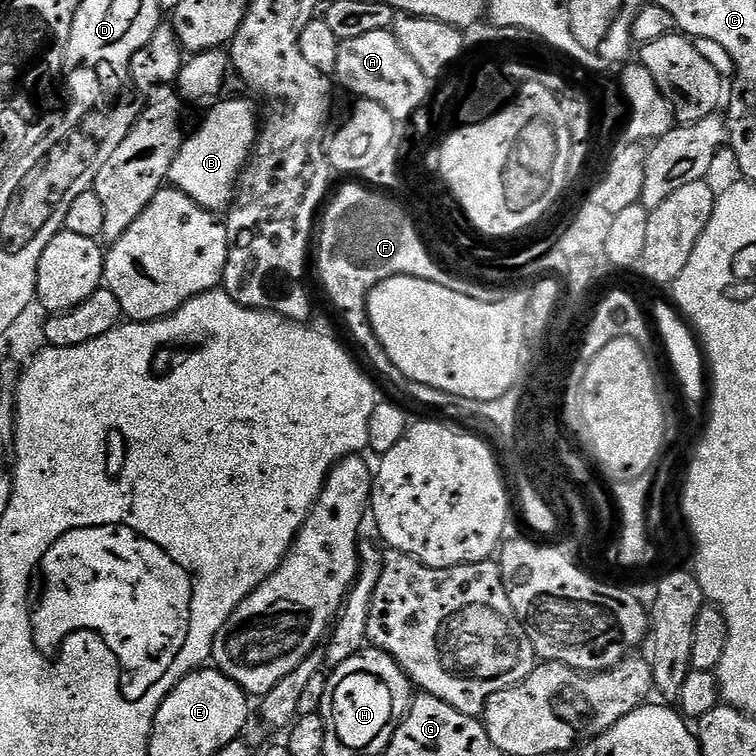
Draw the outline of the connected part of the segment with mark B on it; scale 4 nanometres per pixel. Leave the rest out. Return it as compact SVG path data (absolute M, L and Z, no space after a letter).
M221 99L203 113L200 129L185 139L168 175L171 187L180 189L194 203L214 213L219 213L220 208L227 209L233 203L240 174L256 147L258 135L258 116L253 105L247 99L228 99Z

